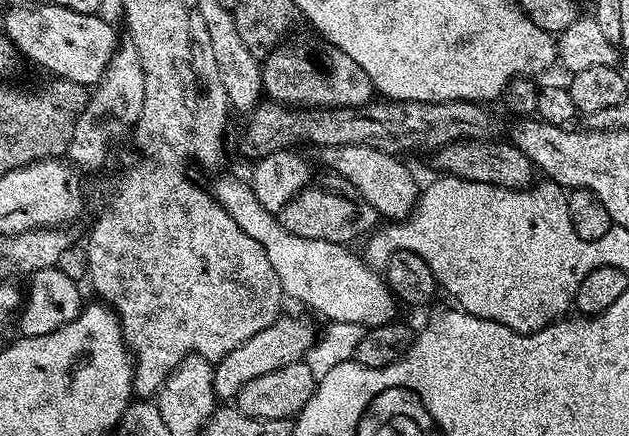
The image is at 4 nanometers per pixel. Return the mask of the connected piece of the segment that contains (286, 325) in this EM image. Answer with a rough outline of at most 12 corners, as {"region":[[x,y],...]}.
{"region":[[281,315],[214,362],[219,399],[302,361],[317,329]]}

